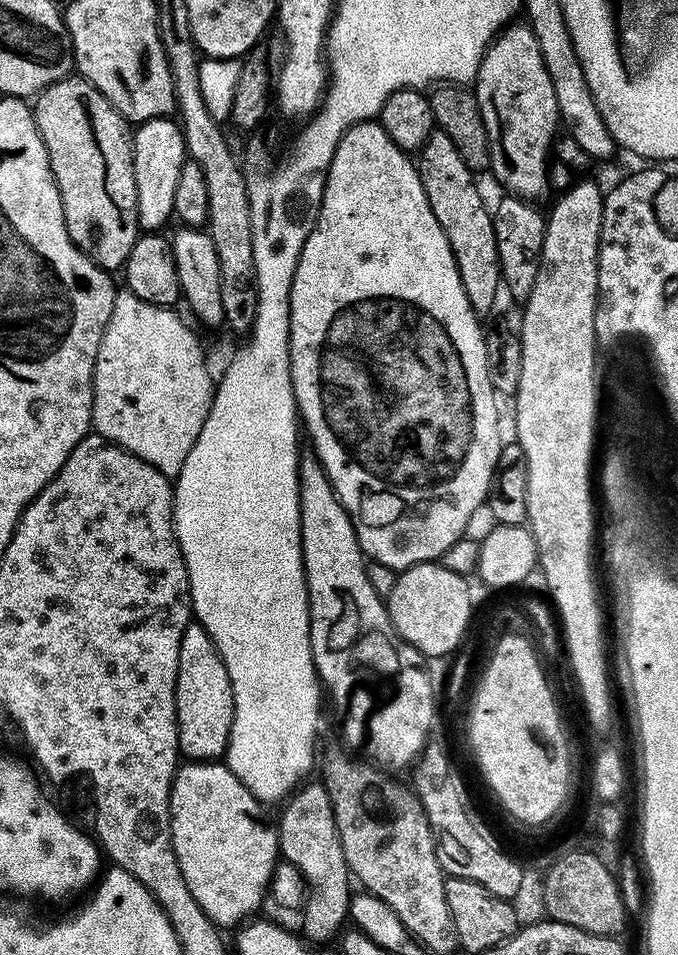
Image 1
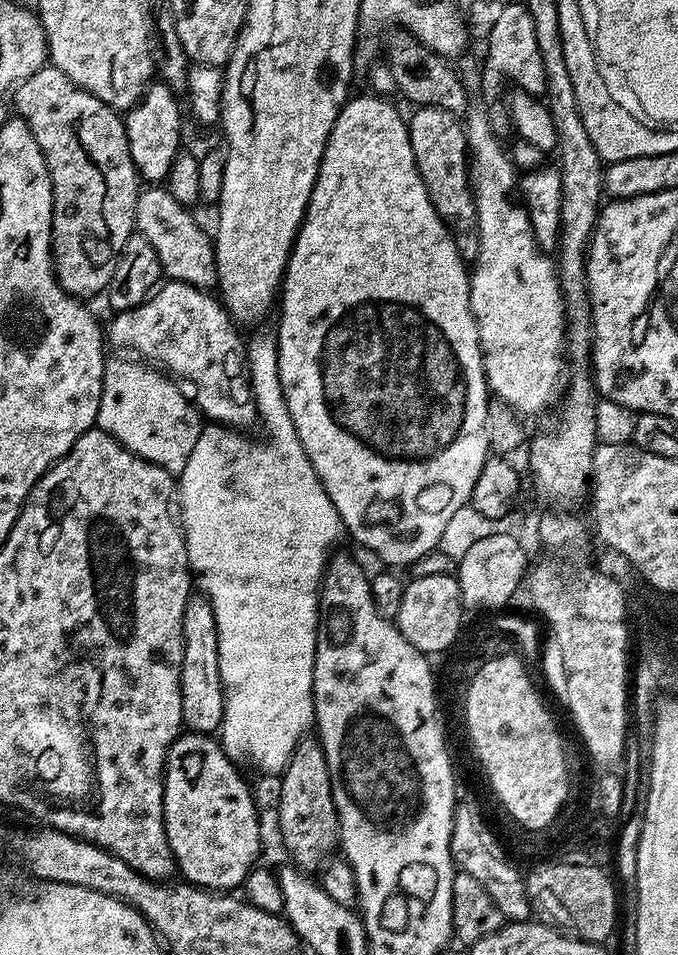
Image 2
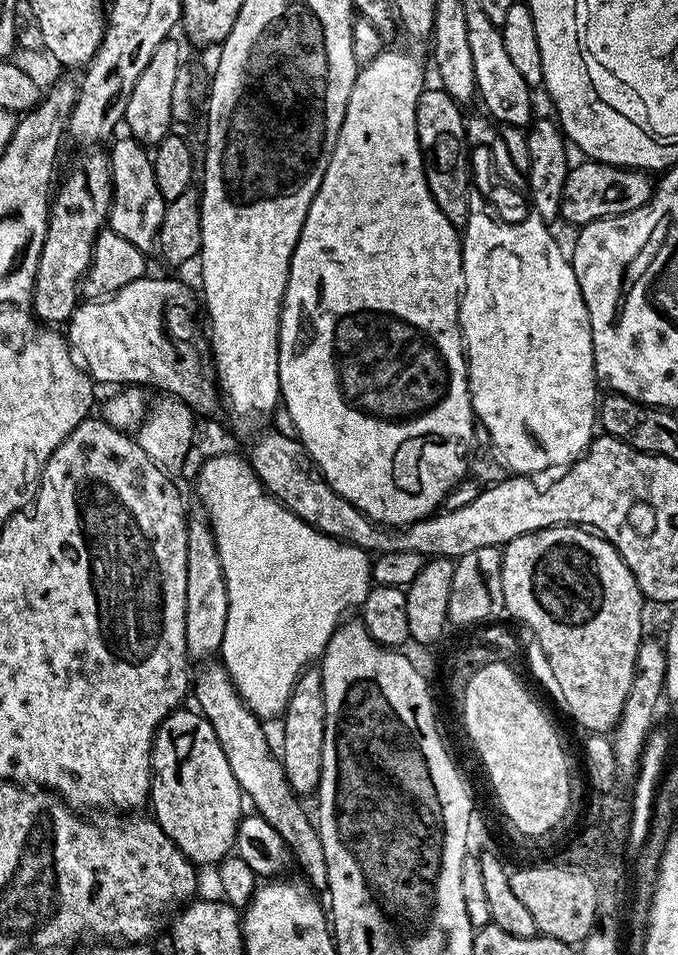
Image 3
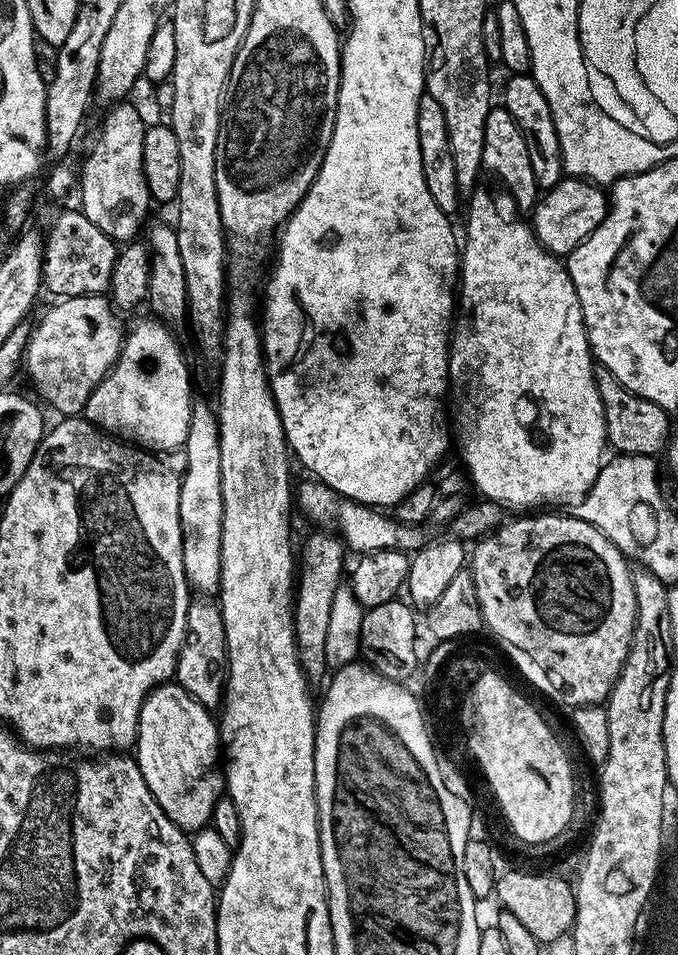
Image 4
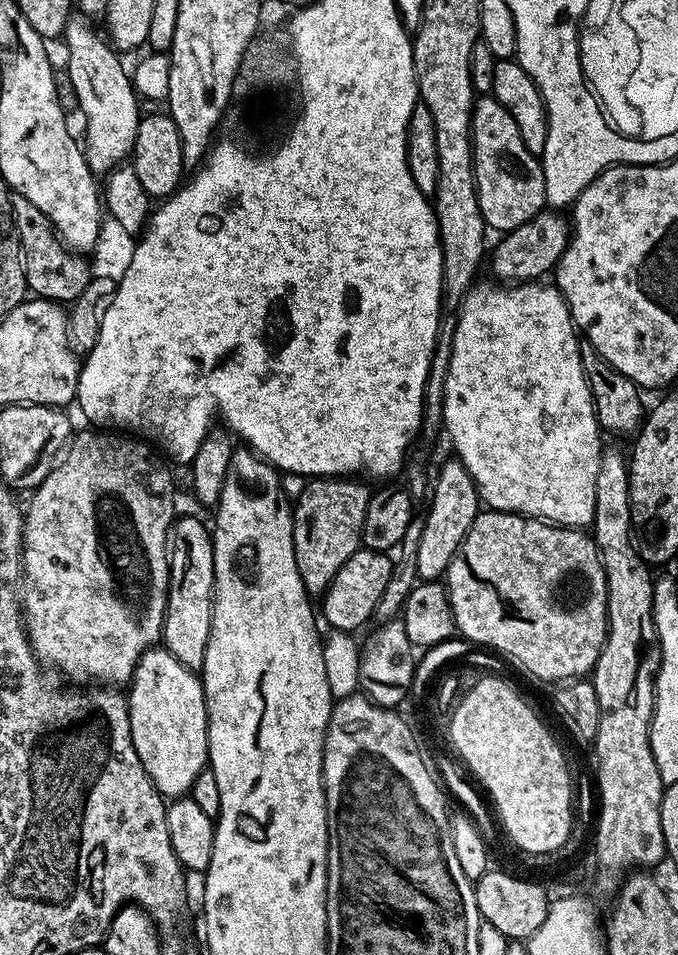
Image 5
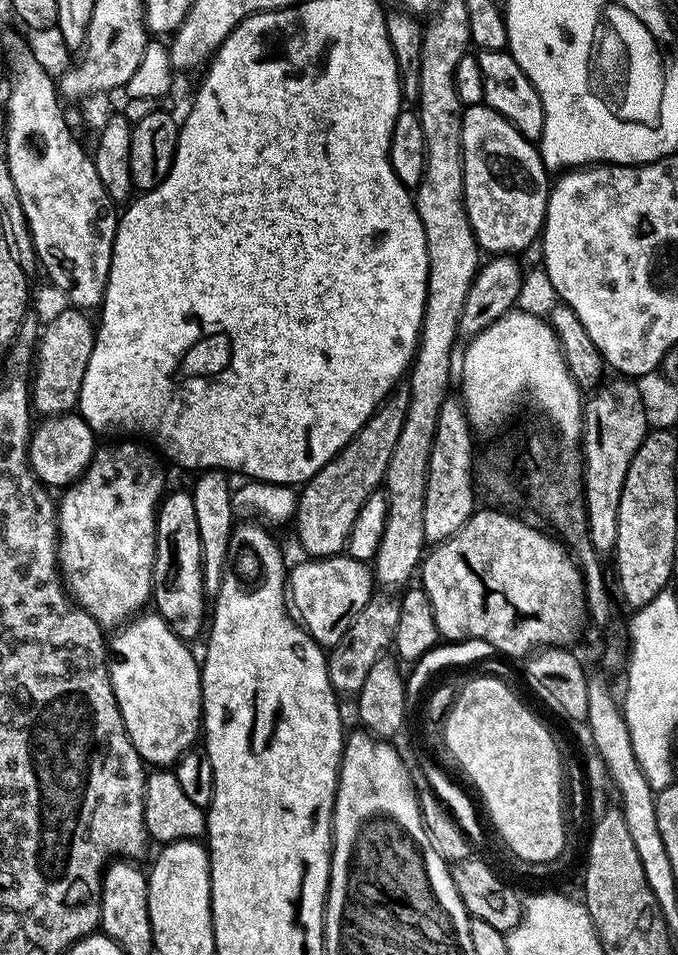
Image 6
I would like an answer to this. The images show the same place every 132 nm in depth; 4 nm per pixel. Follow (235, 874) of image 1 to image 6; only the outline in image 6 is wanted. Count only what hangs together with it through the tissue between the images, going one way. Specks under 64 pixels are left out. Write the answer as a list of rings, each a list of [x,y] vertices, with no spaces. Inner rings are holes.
[[[148,610],[128,621],[110,640],[110,659],[108,677],[126,726],[126,734],[138,750],[141,760],[148,766],[172,766],[183,752],[197,743],[202,732],[202,705],[200,703],[201,665],[192,657],[192,652],[185,641],[180,640],[166,626],[166,622],[155,611]]]

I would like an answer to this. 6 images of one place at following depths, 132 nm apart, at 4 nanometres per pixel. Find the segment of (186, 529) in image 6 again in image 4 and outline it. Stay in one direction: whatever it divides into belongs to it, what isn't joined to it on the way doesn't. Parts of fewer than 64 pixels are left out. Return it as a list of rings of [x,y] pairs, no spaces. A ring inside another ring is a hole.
[[[210,598],[189,599],[184,641],[176,659],[175,683],[182,685],[186,694],[193,696],[203,708],[219,709],[226,687],[227,663],[228,651],[226,650],[224,623],[222,622],[219,603]]]

